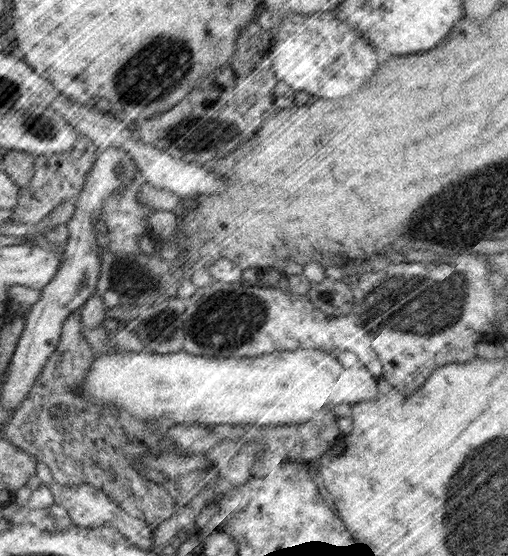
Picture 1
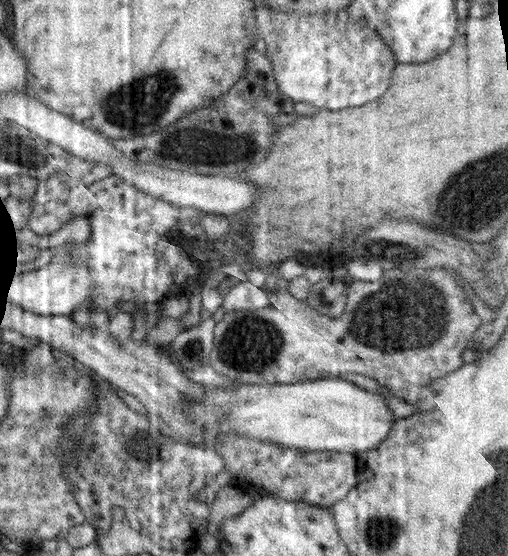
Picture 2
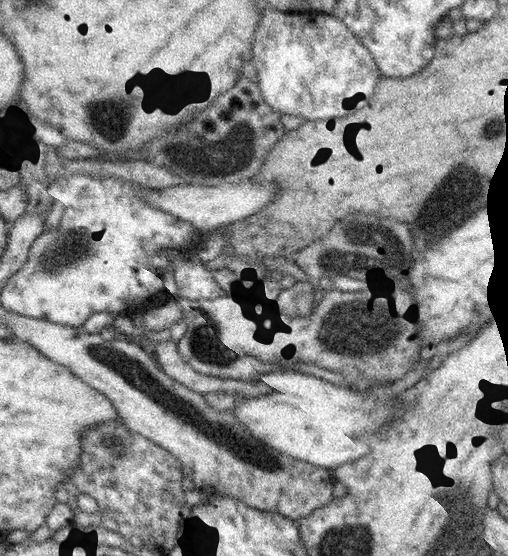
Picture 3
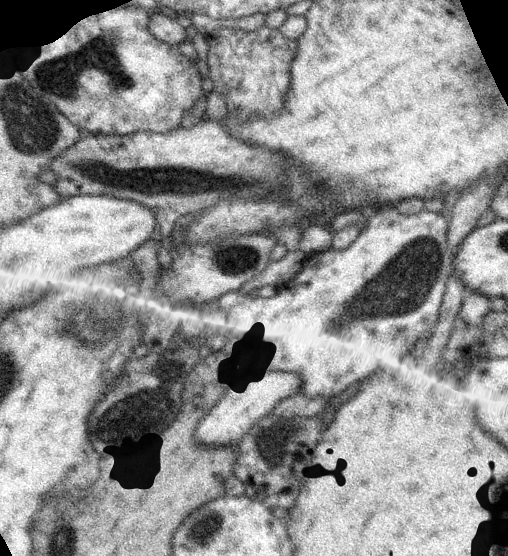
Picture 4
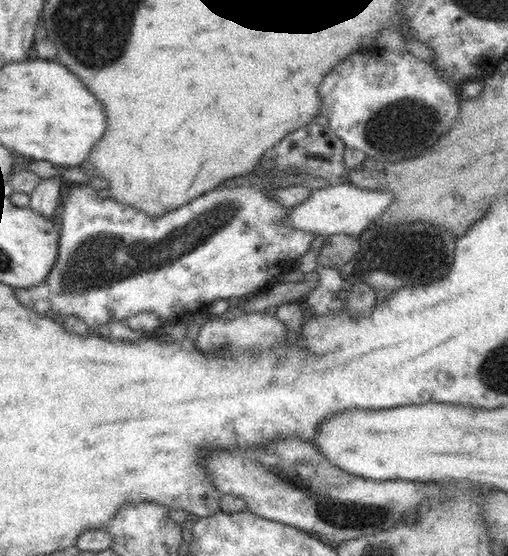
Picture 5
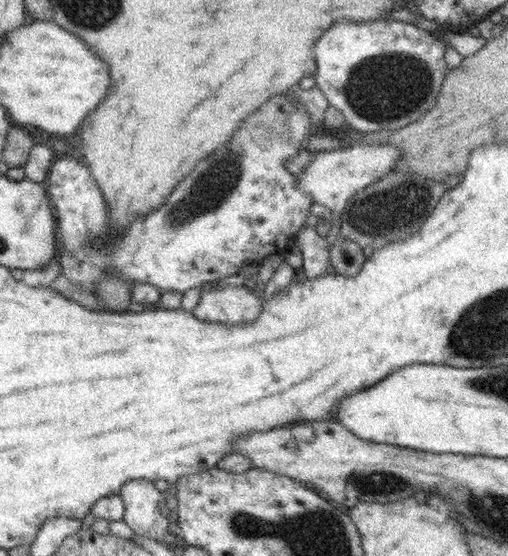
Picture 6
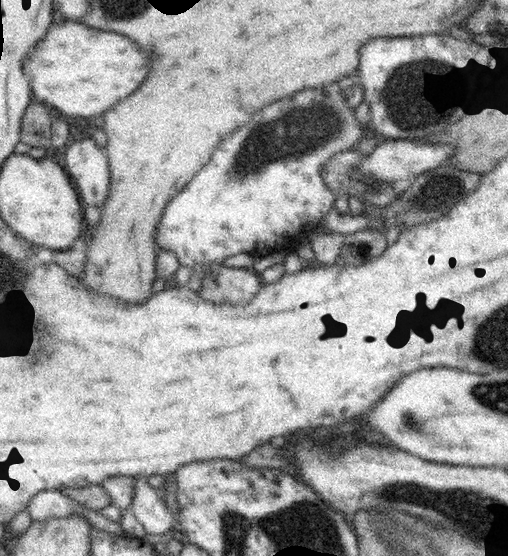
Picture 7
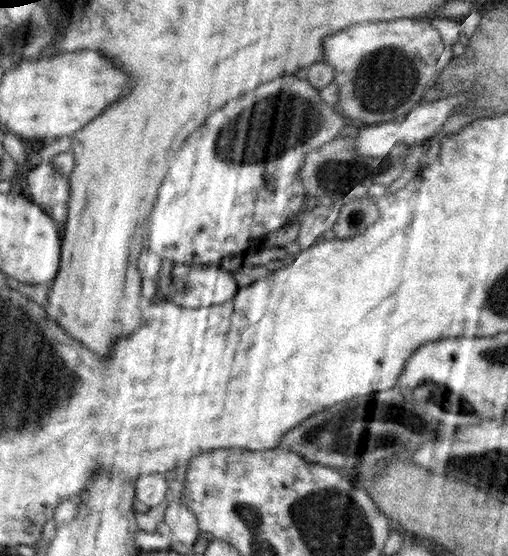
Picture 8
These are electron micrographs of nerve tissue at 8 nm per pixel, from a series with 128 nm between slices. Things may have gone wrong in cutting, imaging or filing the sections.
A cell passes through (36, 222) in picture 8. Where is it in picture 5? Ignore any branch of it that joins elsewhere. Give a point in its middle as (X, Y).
(16, 246)

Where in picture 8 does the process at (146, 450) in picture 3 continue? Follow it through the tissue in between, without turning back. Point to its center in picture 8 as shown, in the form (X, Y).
(184, 529)

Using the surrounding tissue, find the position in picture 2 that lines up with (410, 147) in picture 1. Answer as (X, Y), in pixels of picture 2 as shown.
(405, 145)

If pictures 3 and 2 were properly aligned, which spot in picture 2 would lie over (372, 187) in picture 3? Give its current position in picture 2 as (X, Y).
(399, 172)

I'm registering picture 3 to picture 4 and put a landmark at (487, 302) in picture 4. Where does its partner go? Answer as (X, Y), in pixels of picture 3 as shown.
(5, 194)

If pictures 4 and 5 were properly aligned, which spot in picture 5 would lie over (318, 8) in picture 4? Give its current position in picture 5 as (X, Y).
(50, 551)

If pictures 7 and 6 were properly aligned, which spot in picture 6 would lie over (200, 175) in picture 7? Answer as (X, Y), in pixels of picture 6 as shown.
(179, 192)

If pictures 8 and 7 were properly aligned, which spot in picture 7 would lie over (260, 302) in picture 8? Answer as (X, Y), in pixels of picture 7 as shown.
(280, 300)

